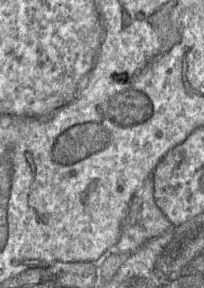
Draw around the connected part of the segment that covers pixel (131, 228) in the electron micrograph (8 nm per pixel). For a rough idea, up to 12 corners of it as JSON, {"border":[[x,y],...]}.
{"border":[[149,177],[131,200],[117,244],[132,254],[173,232]]}

